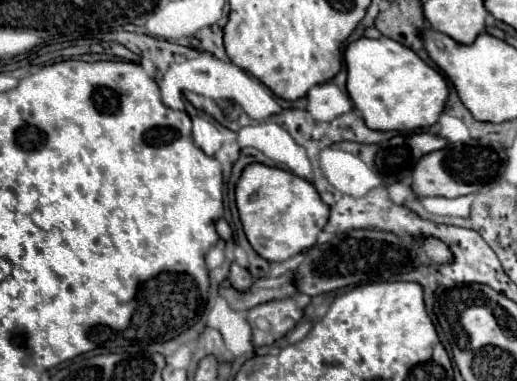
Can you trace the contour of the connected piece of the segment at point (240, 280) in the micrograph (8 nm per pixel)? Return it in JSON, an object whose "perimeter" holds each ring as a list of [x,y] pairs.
{"perimeter":[[[232,263],[232,267],[230,267],[228,281],[230,281],[230,285],[232,285],[236,291],[248,291],[248,289],[252,287],[252,275],[250,275],[244,267],[240,267],[240,265],[236,265],[236,263]]]}

